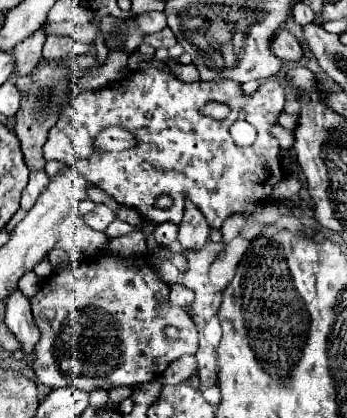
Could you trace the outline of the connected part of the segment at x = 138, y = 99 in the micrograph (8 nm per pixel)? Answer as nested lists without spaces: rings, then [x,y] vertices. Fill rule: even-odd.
[[[149,67],[149,69],[141,69],[139,73],[133,73],[133,77],[123,77],[123,85],[111,85],[111,87],[107,87],[107,89],[82,92],[74,97],[71,105],[61,113],[61,119],[57,121],[57,125],[51,129],[49,139],[47,139],[45,147],[43,147],[43,157],[45,157],[45,161],[61,161],[61,163],[65,163],[65,165],[75,167],[75,169],[77,169],[77,171],[79,171],[79,173],[81,173],[91,185],[103,189],[103,191],[105,191],[107,195],[111,195],[119,205],[125,205],[125,207],[133,207],[133,209],[137,209],[139,215],[141,215],[145,221],[151,221],[151,223],[157,223],[157,225],[159,225],[159,223],[165,223],[165,221],[171,221],[171,223],[179,225],[179,221],[181,221],[181,209],[185,207],[185,201],[191,199],[191,201],[197,205],[197,209],[203,211],[203,215],[205,215],[205,219],[207,219],[207,225],[209,225],[211,229],[221,229],[221,227],[223,227],[223,221],[225,221],[227,217],[231,217],[231,215],[247,215],[247,211],[251,211],[253,205],[257,205],[259,201],[263,201],[263,203],[273,201],[273,187],[285,177],[283,165],[281,165],[281,161],[279,161],[281,147],[279,147],[277,139],[271,135],[271,127],[279,123],[277,119],[279,119],[279,115],[283,113],[283,103],[285,103],[285,91],[283,91],[283,87],[281,87],[275,79],[265,81],[265,83],[261,85],[261,89],[259,89],[253,97],[243,97],[243,95],[239,95],[239,83],[235,83],[235,81],[209,81],[209,83],[205,83],[205,81],[197,81],[197,83],[183,83],[183,81],[179,81],[177,77],[173,77],[173,75],[167,73],[167,71],[161,71],[161,69]],[[209,101],[225,103],[225,105],[231,109],[231,113],[229,113],[223,121],[217,121],[217,119],[213,119],[213,117],[203,115],[201,109],[203,109]],[[239,111],[243,111],[245,117],[247,117],[247,121],[257,129],[257,139],[255,139],[255,143],[249,145],[249,147],[237,147],[235,141],[233,141],[231,135],[229,135],[229,127],[237,121]],[[105,127],[123,127],[123,129],[131,131],[131,133],[135,135],[135,139],[137,139],[137,145],[131,147],[131,149],[127,149],[127,151],[95,151],[95,149],[93,149],[93,139],[95,139],[95,135],[97,135],[101,129],[105,129]],[[161,195],[169,195],[169,197],[173,199],[173,205],[171,205],[169,209],[159,209],[159,207],[155,205],[155,199],[161,197]]]

